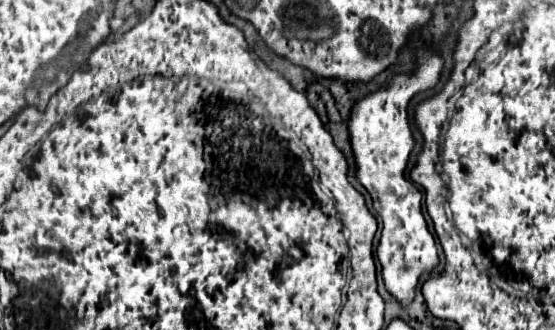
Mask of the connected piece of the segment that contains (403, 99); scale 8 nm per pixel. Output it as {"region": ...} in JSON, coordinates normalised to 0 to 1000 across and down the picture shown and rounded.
{"region":[[[753,155],[753,209],[742,227],[714,227],[699,245],[699,264],[645,306],[627,367],[634,452],[641,476],[641,536],[663,573],[674,603],[674,639],[688,658],[692,694],[681,736],[681,791],[688,803],[688,845],[706,900],[724,930],[735,930],[750,900],[753,852],[764,827],[775,827],[789,803],[789,755],[778,706],[771,700],[760,652],[760,585],[750,561],[728,536],[728,512],[746,452],[742,385],[735,361],[735,312],[746,288],[786,264],[800,209],[793,173],[778,173],[771,155]]]}

